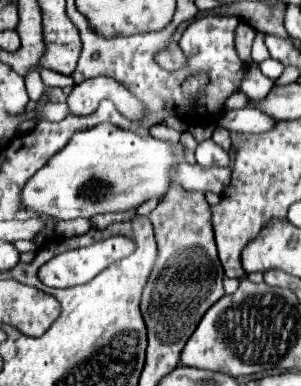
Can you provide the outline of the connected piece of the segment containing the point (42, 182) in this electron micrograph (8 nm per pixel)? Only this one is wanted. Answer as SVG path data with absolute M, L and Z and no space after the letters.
M105 122L87 132L77 132L69 144L25 184L23 208L33 214L49 214L55 220L93 218L107 212L135 210L151 198L165 196L171 184L221 196L229 180L231 170L189 164L181 142L171 144L153 136L139 136Z

